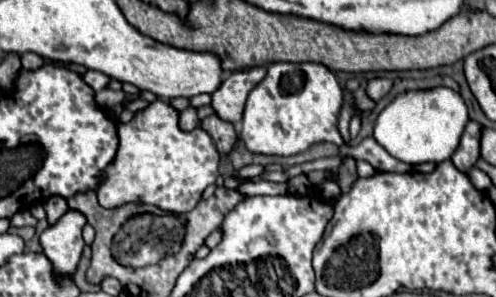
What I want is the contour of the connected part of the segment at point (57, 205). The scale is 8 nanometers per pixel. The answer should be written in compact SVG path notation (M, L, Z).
M53 195L45 201L45 211L47 211L47 221L49 225L53 225L65 211L67 211L67 201L59 195Z

